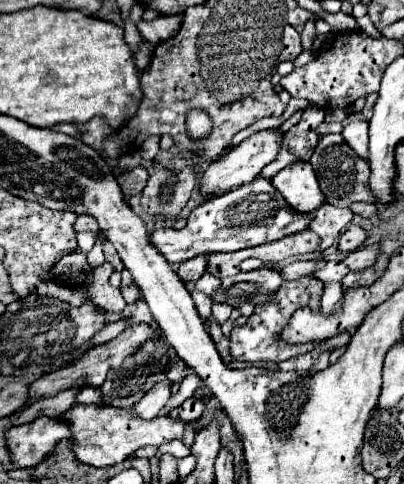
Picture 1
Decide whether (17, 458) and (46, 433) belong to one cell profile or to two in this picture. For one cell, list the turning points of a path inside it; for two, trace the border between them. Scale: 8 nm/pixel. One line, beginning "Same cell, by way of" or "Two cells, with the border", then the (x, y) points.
Same cell, by way of (25, 445)

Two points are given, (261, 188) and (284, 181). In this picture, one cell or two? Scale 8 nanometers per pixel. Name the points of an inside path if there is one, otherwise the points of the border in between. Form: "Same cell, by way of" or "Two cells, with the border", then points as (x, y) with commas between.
Two cells, with the border (271, 179), (272, 185), (281, 193), (284, 201), (287, 201), (287, 204), (295, 212), (304, 215), (313, 214)

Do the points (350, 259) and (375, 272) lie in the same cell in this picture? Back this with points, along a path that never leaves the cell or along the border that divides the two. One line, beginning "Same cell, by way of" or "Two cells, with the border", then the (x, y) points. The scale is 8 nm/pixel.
Two cells, with the border (351, 271), (364, 270), (370, 268), (377, 261), (379, 254), (382, 254), (383, 252)

